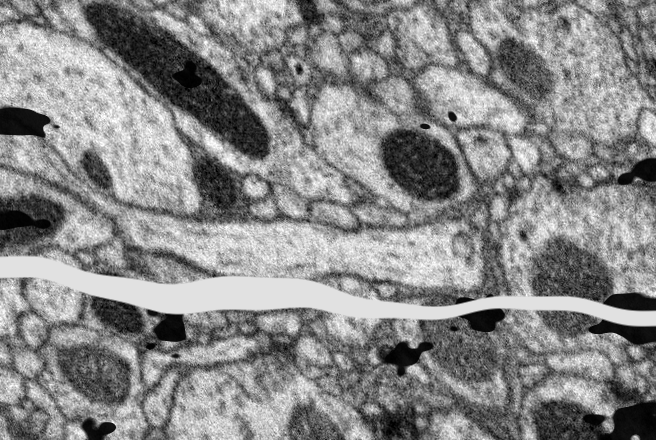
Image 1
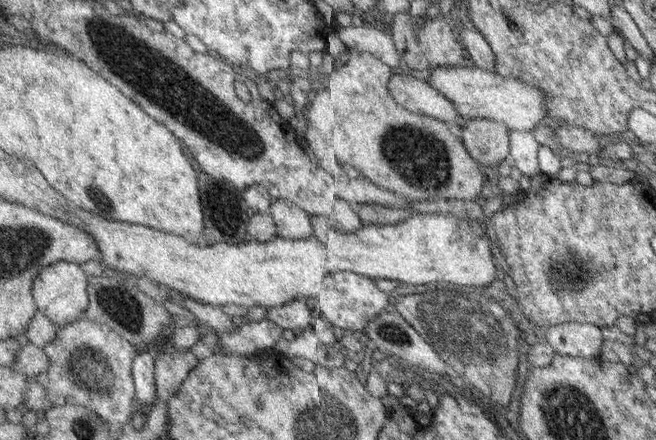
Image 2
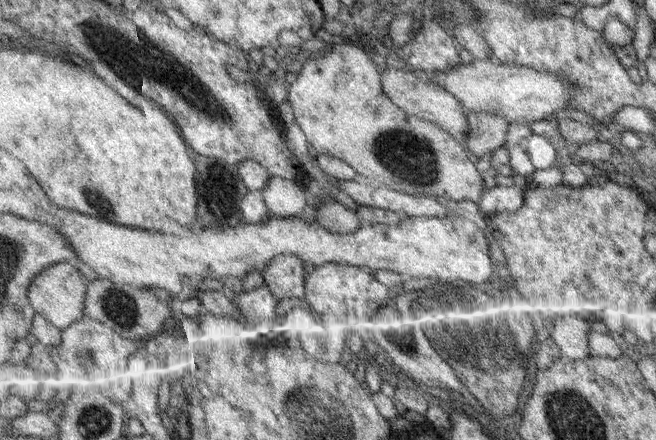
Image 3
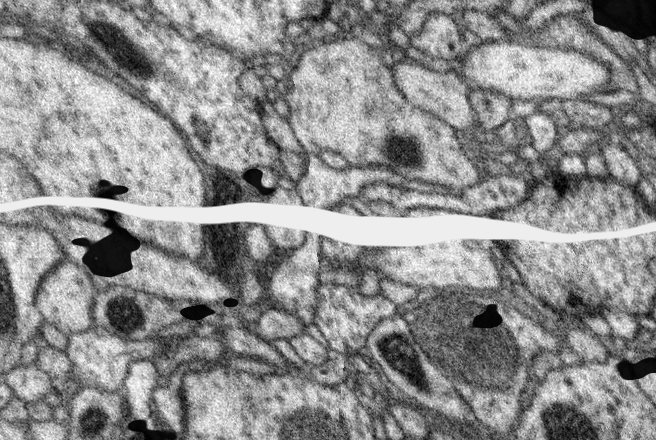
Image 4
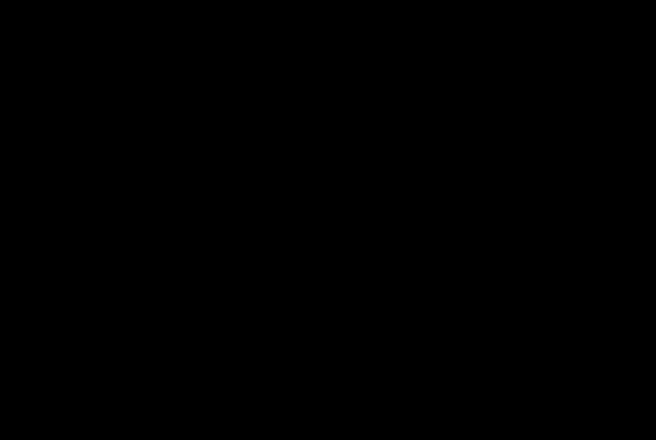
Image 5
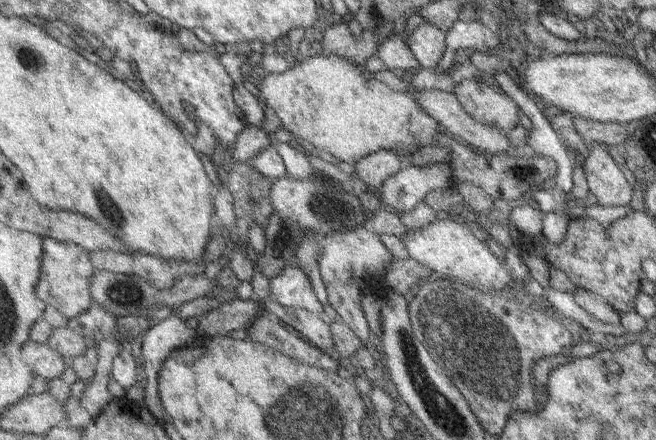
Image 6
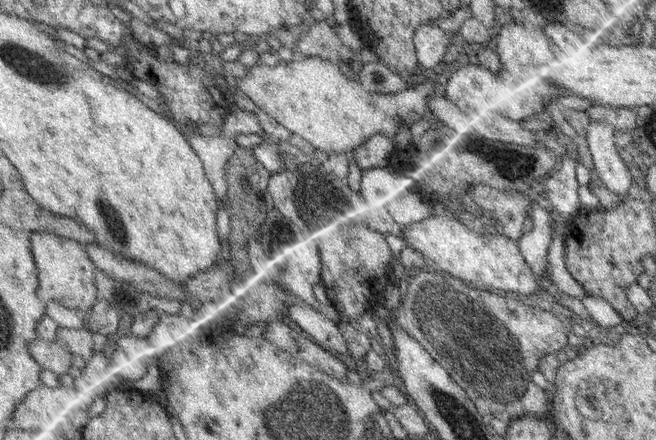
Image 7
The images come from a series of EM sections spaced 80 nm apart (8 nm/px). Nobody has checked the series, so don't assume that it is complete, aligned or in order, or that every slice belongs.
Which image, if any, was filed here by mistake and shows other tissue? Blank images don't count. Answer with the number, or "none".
none

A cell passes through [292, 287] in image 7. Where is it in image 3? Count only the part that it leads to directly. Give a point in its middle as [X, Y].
[261, 305]

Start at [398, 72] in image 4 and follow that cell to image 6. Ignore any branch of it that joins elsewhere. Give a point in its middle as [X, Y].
[443, 106]

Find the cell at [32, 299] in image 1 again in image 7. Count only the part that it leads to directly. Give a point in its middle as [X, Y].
[68, 275]

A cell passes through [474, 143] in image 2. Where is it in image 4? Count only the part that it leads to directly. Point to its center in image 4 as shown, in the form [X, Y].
[491, 111]

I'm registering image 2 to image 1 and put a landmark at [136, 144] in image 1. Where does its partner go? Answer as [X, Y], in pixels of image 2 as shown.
[141, 169]

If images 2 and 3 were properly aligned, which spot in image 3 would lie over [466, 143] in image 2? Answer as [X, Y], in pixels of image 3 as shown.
[461, 144]

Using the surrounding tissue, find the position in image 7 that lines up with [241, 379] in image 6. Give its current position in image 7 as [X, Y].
[244, 379]

